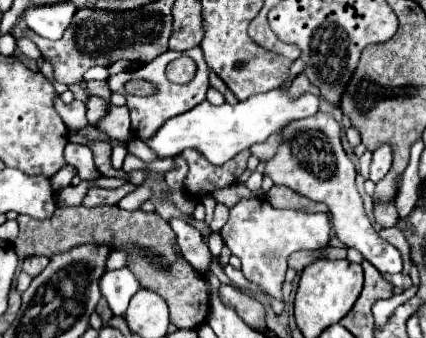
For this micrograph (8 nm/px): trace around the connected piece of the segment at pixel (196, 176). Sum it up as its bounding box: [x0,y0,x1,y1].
[182,151,250,195]

